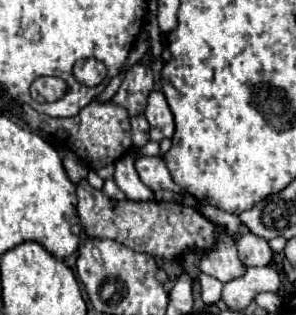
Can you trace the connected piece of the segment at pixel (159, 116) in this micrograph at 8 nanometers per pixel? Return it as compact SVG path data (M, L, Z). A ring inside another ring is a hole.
M153 91L149 95L145 119L149 123L149 139L151 141L161 141L165 137L169 137L169 139L173 137L173 133L175 133L173 113L171 113L169 103L161 91Z

